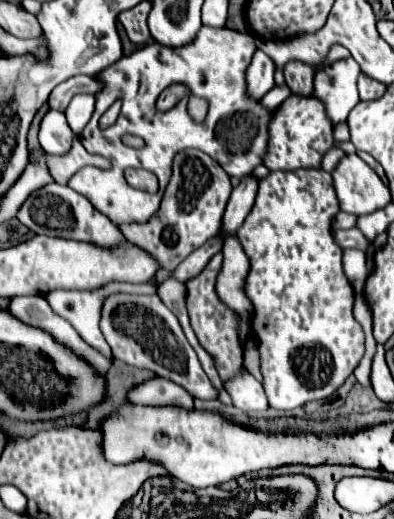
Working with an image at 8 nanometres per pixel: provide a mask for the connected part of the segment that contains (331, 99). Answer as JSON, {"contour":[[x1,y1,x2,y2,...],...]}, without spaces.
{"contour":[[343,58,315,74,311,96,323,102,331,124,345,122,349,110,359,102,359,72,361,68,353,58]]}

